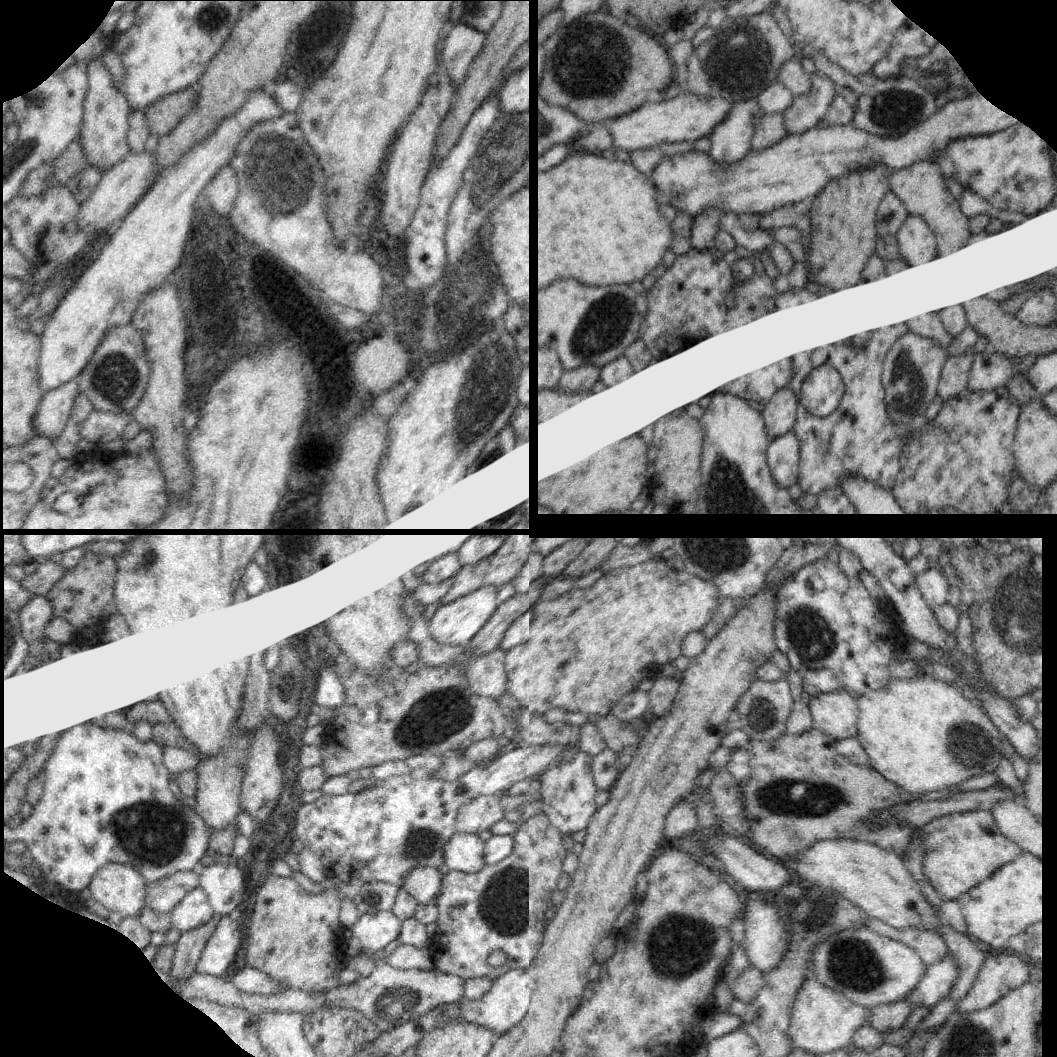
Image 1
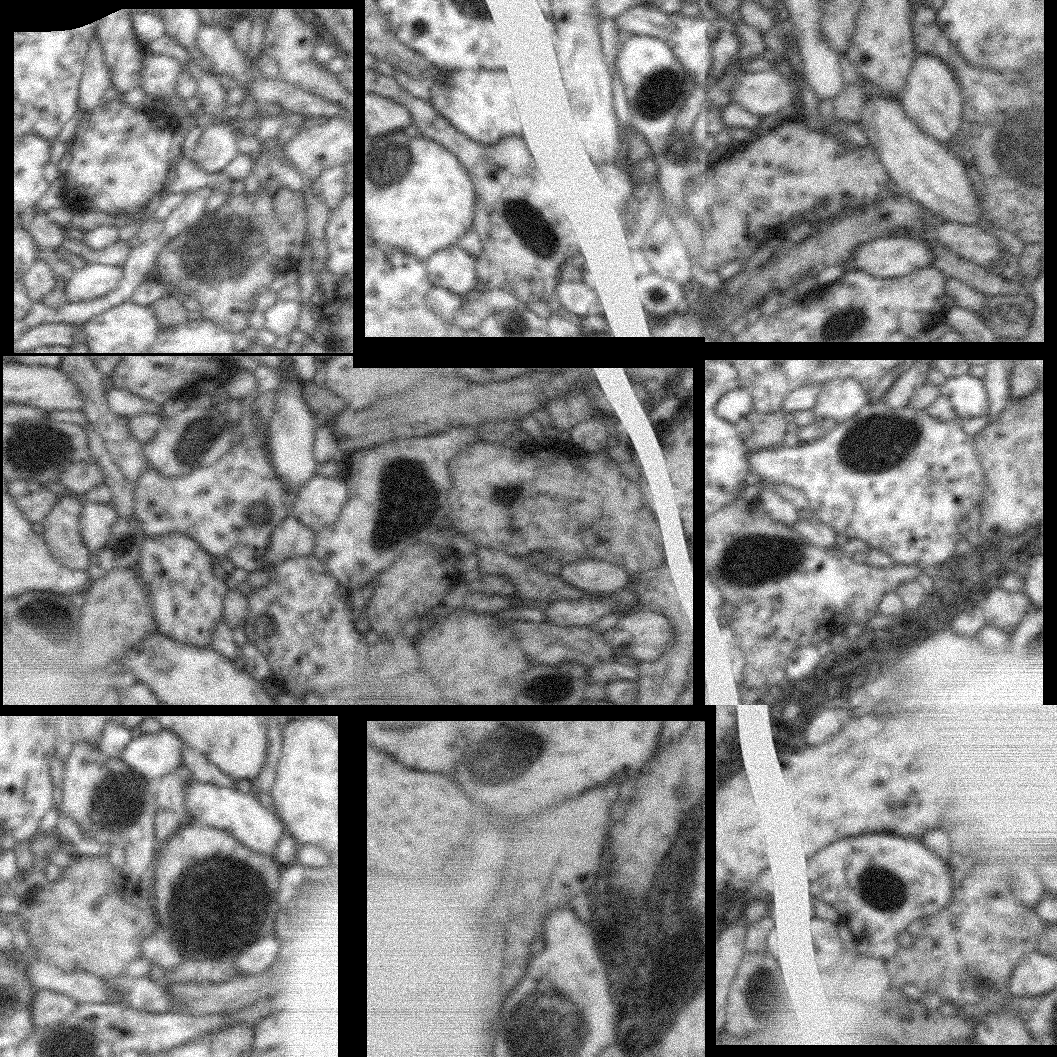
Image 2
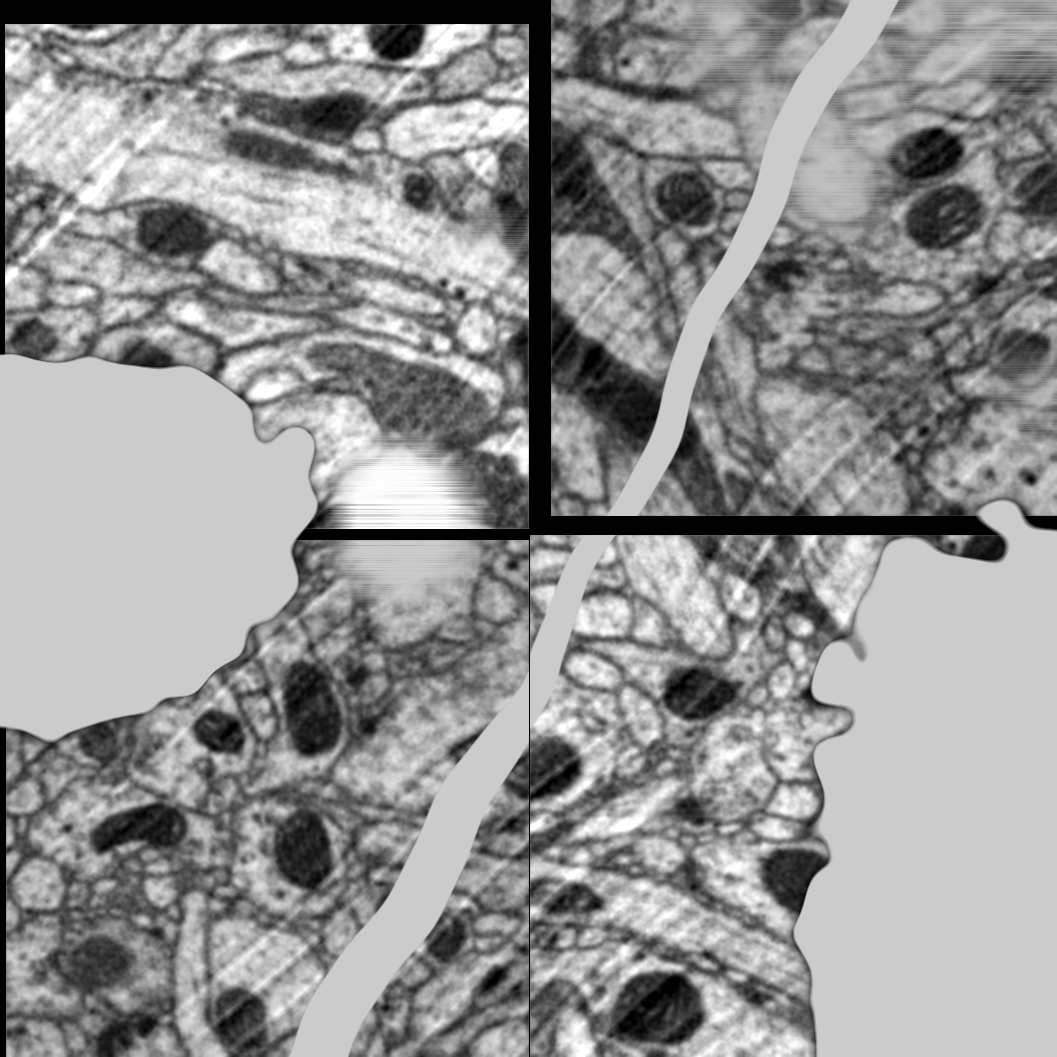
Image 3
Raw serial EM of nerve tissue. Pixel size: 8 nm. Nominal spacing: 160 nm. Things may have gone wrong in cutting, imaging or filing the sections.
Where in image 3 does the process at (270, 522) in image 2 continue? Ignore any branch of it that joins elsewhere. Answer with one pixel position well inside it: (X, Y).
(181, 752)

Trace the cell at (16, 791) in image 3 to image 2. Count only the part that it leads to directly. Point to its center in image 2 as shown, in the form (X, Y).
(128, 404)

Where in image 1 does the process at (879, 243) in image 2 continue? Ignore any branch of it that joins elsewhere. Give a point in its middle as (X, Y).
(507, 1002)

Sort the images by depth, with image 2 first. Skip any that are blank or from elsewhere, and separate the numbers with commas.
2, 1, 3

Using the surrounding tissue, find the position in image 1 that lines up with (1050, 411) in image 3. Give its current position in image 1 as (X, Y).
(30, 766)

